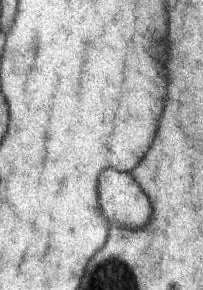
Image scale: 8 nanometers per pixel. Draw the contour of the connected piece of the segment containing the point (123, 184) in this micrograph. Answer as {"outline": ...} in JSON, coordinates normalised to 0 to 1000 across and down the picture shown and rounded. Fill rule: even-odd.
{"outline":[[[517,583],[483,617],[488,714],[542,776],[675,793],[729,776],[749,714],[640,593]]]}

